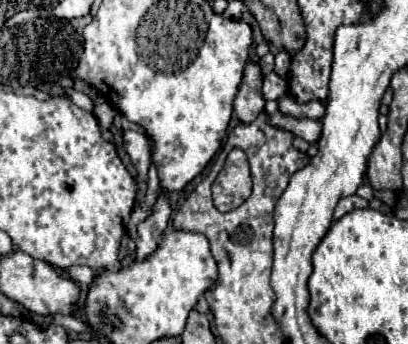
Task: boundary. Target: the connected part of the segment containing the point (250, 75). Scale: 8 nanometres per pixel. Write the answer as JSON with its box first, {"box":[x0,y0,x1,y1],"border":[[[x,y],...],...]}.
{"box":[235,62,265,122],"border":[[[249,62],[245,68],[245,76],[241,88],[235,98],[235,116],[241,122],[253,122],[265,108],[265,98],[261,94],[263,86],[263,70],[257,62]]]}

